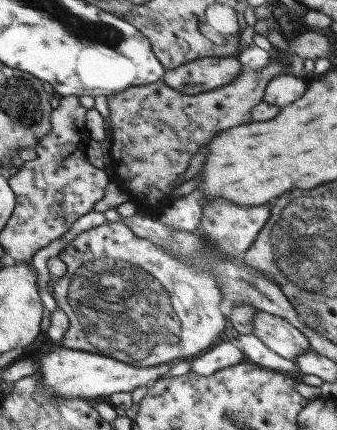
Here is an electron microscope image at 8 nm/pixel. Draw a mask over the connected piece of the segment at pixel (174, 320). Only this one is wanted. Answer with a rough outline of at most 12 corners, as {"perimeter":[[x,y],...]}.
{"perimeter":[[124,223],[58,257],[60,343],[157,367],[227,325],[211,268]]}

